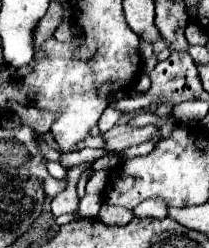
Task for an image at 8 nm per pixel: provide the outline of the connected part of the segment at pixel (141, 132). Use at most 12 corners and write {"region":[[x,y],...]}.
{"region":[[116,124],[104,134],[106,150],[124,150],[154,138],[160,128]]}

